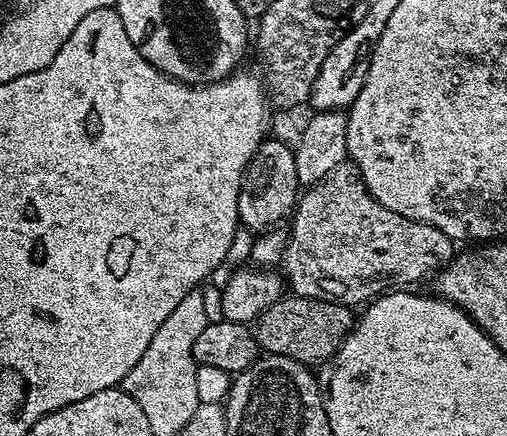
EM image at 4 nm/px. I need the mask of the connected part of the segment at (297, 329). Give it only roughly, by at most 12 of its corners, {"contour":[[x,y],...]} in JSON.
{"contour":[[284,295],[253,332],[264,354],[330,362],[356,314]]}

